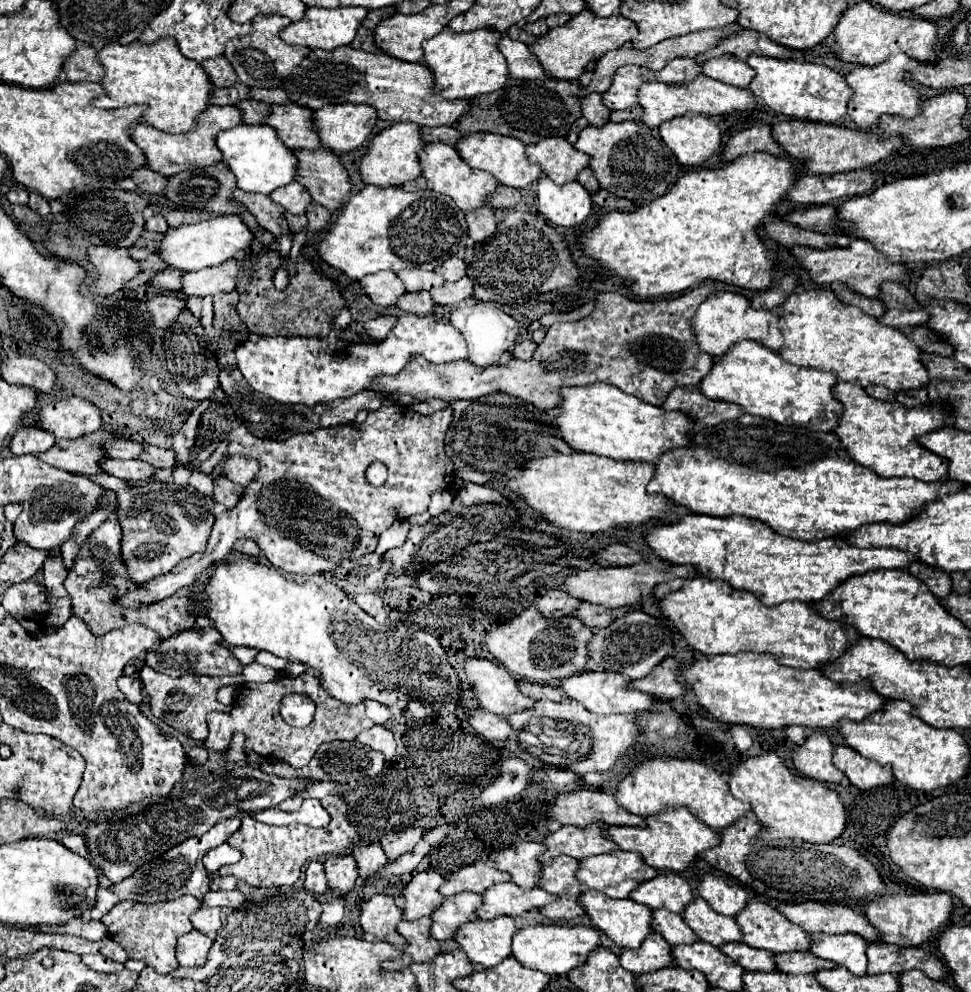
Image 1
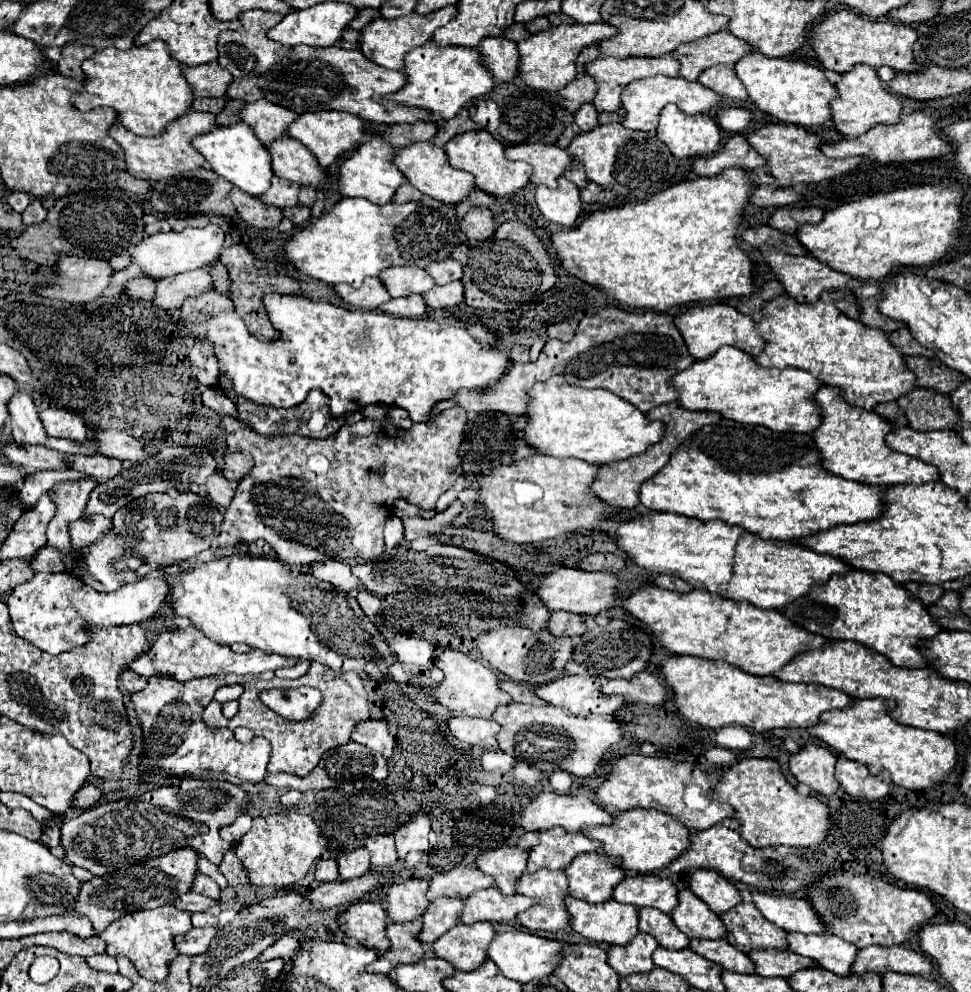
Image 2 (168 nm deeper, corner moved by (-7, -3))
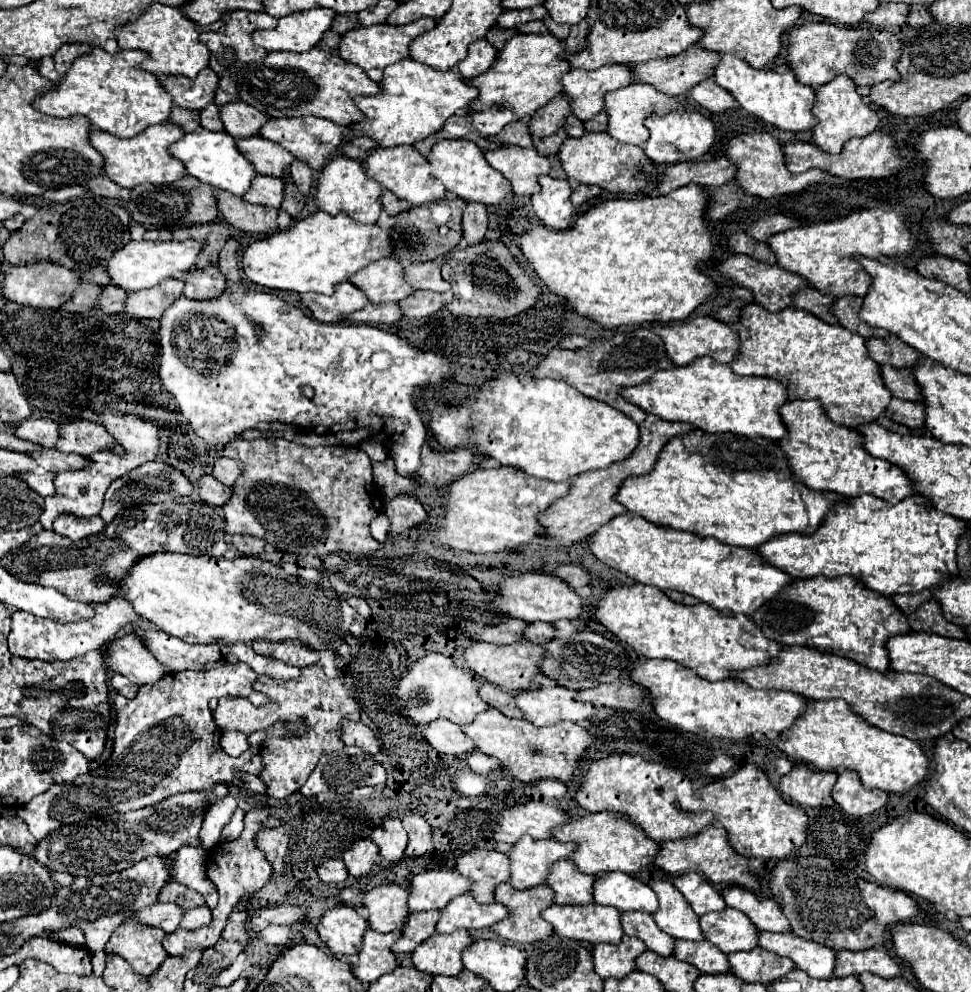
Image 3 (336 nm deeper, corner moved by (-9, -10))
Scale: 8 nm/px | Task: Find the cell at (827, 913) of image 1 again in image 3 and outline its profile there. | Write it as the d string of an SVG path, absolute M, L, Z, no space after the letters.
M742 886L724 888L722 898L728 908L736 908L736 910L744 912L758 930L790 932L790 924L788 924L786 916L782 914L780 904L774 898L758 896L750 890L744 890Z

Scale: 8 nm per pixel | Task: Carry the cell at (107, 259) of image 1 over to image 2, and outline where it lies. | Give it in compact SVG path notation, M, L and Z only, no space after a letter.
M62 255L56 267L58 277L38 293L66 303L88 303L98 299L114 275L108 261L82 259L76 255Z

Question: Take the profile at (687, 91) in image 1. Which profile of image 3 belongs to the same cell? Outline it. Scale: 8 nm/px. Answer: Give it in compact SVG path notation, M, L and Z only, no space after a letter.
M630 84L622 90L612 90L610 94L606 94L606 114L608 114L606 132L620 142L642 146L648 138L644 120L646 120L646 116L654 114L654 110L658 114L666 114L670 110L684 110L684 104L680 104L676 98L672 98L668 94L658 92L654 86L648 86L648 84Z

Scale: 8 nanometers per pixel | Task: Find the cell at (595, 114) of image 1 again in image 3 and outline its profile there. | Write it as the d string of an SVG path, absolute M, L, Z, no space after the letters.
M568 114L568 116L566 116L564 130L566 130L566 134L568 134L568 136L572 136L572 138L582 138L582 136L586 134L586 132L584 132L582 122L580 122L576 116L572 116L572 114Z

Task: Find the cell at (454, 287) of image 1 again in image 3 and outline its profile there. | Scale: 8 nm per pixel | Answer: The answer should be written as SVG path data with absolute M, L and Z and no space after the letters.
M414 290L410 298L404 298L398 306L408 318L424 318L438 312L446 302L452 300L452 290L448 292L430 292L430 290Z

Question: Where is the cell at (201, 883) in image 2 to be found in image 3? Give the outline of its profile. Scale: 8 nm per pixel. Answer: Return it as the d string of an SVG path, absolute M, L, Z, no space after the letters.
M170 880L166 886L162 886L160 894L158 894L158 902L174 902L178 906L182 906L182 910L192 910L198 908L200 904L204 904L202 896L174 880Z

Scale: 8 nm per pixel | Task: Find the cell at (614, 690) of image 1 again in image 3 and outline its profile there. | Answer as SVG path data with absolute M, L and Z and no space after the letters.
M562 686L518 692L516 706L524 714L524 720L534 722L534 726L556 724L562 720L580 722L594 714L590 702L578 702L576 692Z

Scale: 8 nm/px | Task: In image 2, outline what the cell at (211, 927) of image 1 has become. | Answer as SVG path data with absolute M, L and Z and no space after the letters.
M214 905L210 907L208 911L202 911L202 913L194 913L192 915L192 925L194 927L216 927L218 925L218 915L220 915L220 907Z

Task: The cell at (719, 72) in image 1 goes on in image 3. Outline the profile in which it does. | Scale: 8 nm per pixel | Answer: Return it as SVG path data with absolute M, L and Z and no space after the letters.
M710 78L702 80L700 84L696 84L690 94L702 108L706 108L706 110L710 110L714 114L738 108L738 102L734 98L730 98L730 92L722 90L720 86L716 86L714 80L710 80Z

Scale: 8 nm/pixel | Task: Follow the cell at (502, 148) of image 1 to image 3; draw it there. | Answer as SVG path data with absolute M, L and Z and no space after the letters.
M440 140L432 146L426 160L430 164L430 174L438 178L448 192L456 194L466 202L498 204L504 196L512 192L510 182L486 162L482 150L470 140Z

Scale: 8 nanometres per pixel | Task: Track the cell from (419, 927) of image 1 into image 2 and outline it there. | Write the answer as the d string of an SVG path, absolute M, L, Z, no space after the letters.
M420 919L410 923L392 923L386 927L386 935L392 941L392 947L368 967L370 973L392 973L402 963L416 963L424 957L420 935Z

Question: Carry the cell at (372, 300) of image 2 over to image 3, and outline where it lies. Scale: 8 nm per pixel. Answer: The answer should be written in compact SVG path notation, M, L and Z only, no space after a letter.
M342 282L336 286L334 294L302 294L302 304L312 310L312 316L318 322L340 322L354 310L360 310L368 304L366 294L352 286L350 282Z

